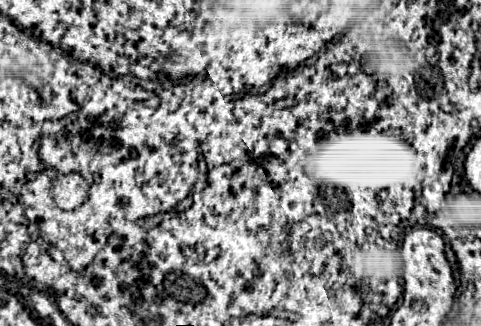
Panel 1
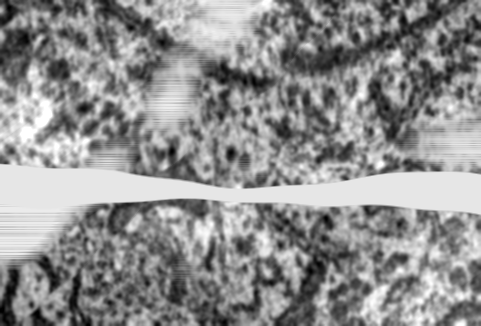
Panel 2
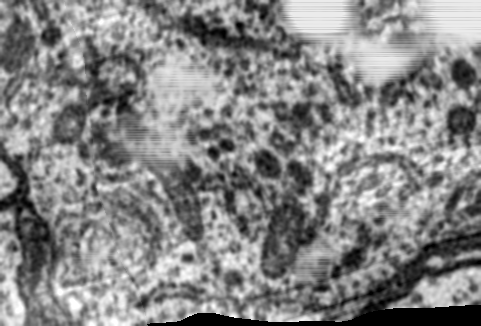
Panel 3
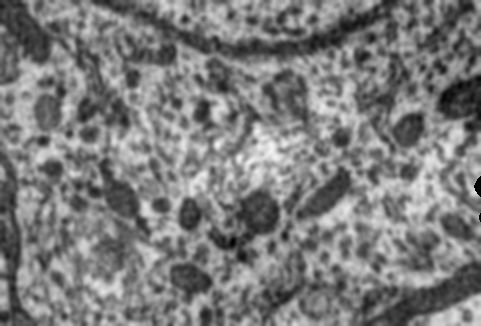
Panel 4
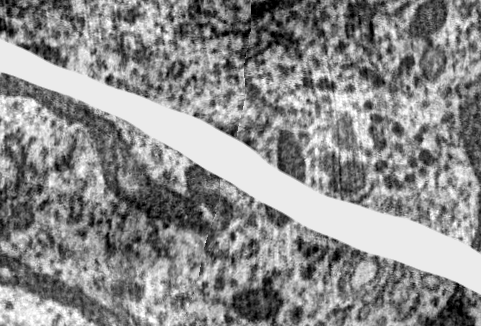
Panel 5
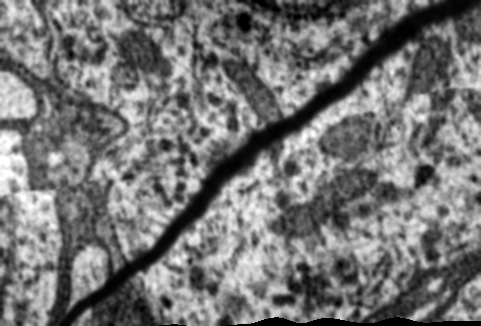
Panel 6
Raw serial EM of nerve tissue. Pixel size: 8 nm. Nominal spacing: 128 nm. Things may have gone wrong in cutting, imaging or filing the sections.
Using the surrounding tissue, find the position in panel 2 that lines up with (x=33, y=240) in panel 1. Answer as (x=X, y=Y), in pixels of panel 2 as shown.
(x=420, y=281)

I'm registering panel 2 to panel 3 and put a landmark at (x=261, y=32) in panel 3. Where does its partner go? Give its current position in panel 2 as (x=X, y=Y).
(x=274, y=55)

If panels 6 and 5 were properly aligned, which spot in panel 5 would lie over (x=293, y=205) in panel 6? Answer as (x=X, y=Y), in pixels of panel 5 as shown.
(x=249, y=284)

